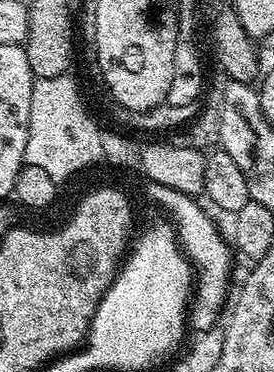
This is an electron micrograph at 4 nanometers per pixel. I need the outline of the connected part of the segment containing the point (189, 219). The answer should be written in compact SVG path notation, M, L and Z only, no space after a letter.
M147 181L145 187L147 187L148 197L146 200L158 206L173 222L182 250L197 270L197 294L189 309L189 325L192 330L195 328L196 334L208 333L210 329L220 324L225 313L225 306L229 301L227 288L231 283L233 284L232 246L222 236L218 226L211 221L209 215L202 210L196 198L185 195L181 191L173 191L173 187L165 187L156 181Z

